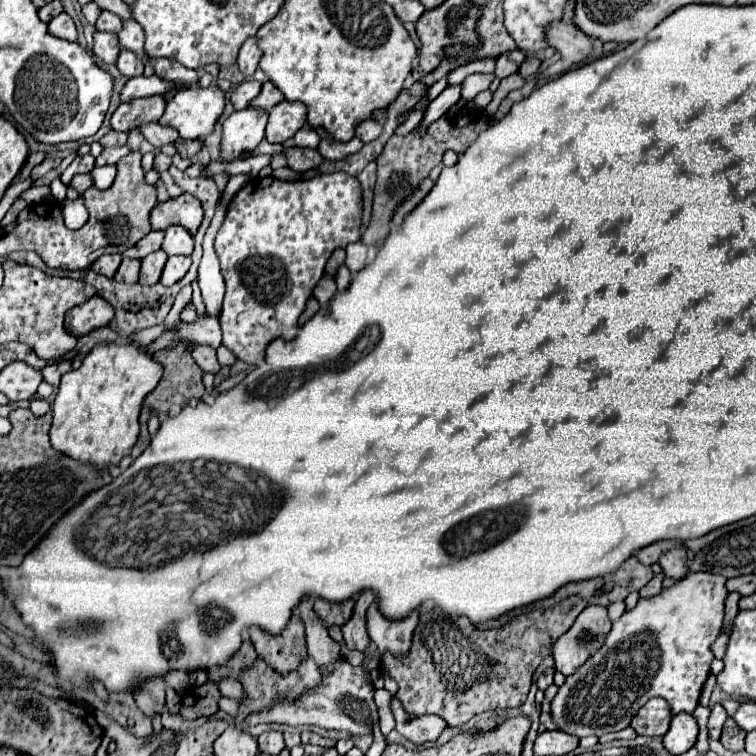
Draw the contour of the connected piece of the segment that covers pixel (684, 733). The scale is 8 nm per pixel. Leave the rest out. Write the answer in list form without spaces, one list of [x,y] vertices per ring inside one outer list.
[[[678,713],[672,717],[670,729],[664,735],[664,747],[672,755],[682,755],[694,745],[696,737],[698,737],[696,719],[690,713]]]

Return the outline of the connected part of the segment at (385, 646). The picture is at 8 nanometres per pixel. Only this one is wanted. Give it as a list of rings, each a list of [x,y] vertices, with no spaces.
[[[376,603],[368,609],[368,635],[378,647],[384,688],[390,691],[392,696],[397,692],[398,685],[388,677],[388,673],[382,665],[384,653],[392,653],[394,657],[404,657],[412,647],[412,635],[414,635],[416,625],[418,625],[418,615],[416,613],[412,613],[410,617],[406,617],[402,621],[386,621],[386,617],[382,617],[382,613],[378,613]]]

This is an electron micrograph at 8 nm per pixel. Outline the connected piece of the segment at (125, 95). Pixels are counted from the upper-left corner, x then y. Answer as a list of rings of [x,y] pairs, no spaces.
[[[158,75],[152,77],[134,77],[128,79],[128,83],[124,85],[122,93],[120,93],[120,101],[130,103],[138,97],[152,97],[152,95],[162,95],[164,89],[170,89],[170,83],[162,81]]]

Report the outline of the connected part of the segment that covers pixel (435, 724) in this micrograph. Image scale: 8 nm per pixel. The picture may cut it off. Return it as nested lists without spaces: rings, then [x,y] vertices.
[[[392,699],[390,703],[394,719],[396,719],[396,731],[406,737],[408,741],[412,741],[414,745],[422,745],[428,741],[436,741],[442,731],[448,727],[446,721],[442,721],[442,717],[410,717],[398,699]]]

